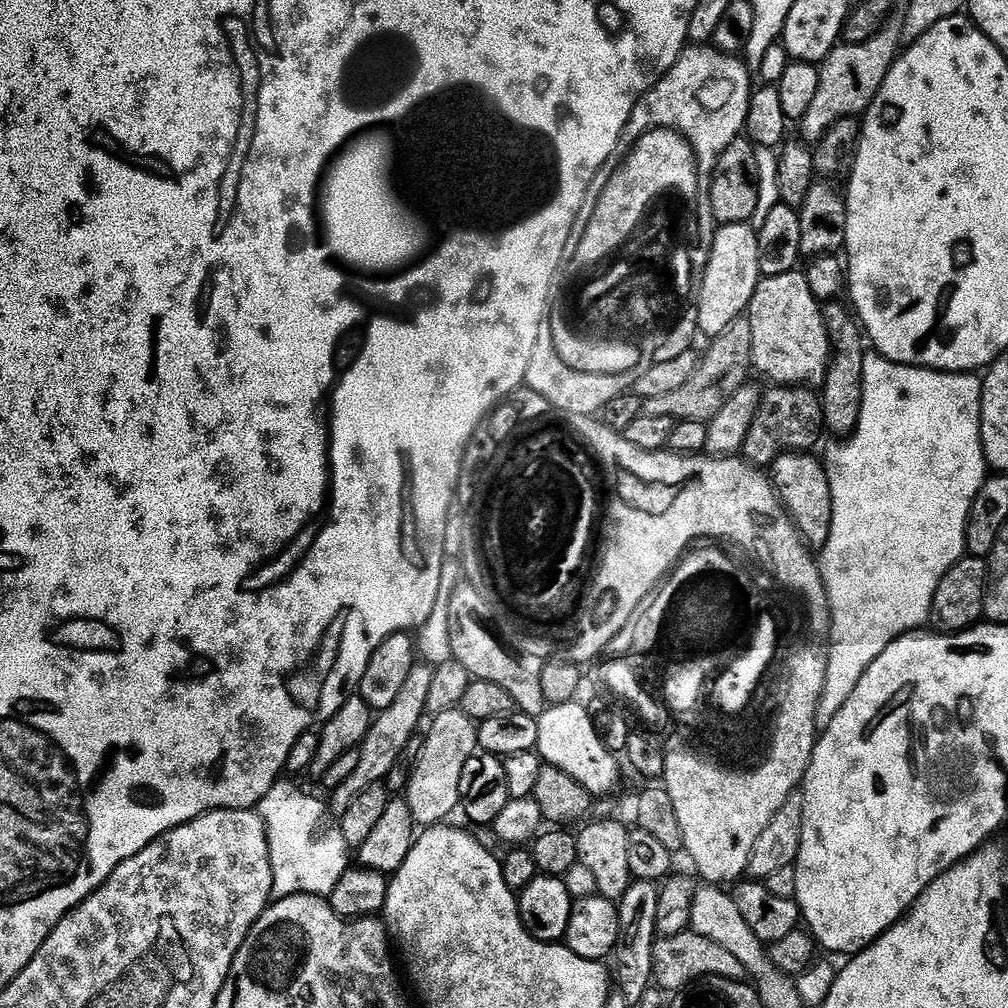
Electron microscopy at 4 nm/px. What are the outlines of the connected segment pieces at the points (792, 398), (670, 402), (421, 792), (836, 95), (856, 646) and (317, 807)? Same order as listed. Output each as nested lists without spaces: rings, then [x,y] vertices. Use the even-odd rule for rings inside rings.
[[[772,386],[769,387],[770,390],[767,389],[763,393],[763,396],[760,399],[760,408],[757,410],[756,417],[753,420],[753,424],[750,426],[749,433],[746,434],[744,446],[742,449],[743,459],[747,460],[749,464],[753,466],[770,466],[774,461],[783,454],[783,452],[808,452],[812,450],[812,447],[815,446],[816,443],[820,440],[820,435],[825,435],[826,429],[824,427],[824,406],[819,395],[816,396],[811,387],[808,386]]]
[[[741,318],[730,322],[722,334],[711,337],[708,349],[704,356],[699,357],[694,374],[686,378],[686,383],[670,394],[662,394],[662,398],[643,401],[642,412],[646,416],[669,416],[677,420],[693,420],[694,422],[708,422],[722,410],[736,391],[742,385],[749,383],[748,372],[752,367],[752,339],[750,338],[750,322]]]
[[[451,708],[435,713],[431,719],[428,737],[425,738],[424,745],[420,748],[420,757],[412,768],[406,793],[412,819],[420,826],[443,824],[455,808],[457,811],[461,807],[462,770],[469,758],[478,751],[477,721],[472,720],[465,712],[461,712],[459,708]]]
[[[889,22],[866,42],[861,44],[841,43],[819,65],[820,81],[818,92],[809,110],[798,121],[799,135],[805,141],[821,140],[824,132],[834,122],[859,117],[868,111],[874,102],[882,82],[886,82],[886,74],[892,68],[902,48],[902,28],[899,23]]]
[[[879,354],[865,355],[862,366],[862,402],[860,412],[856,415],[856,427],[847,438],[832,442],[836,444],[830,445],[828,453],[822,456],[826,478],[830,484],[832,525],[830,538],[822,549],[821,556],[824,557],[819,557],[818,563],[828,591],[828,602],[832,611],[832,629],[830,643],[827,645],[826,680],[821,688],[822,696],[816,715],[817,729],[823,730],[830,726],[834,714],[838,714],[842,706],[846,706],[846,698],[850,698],[862,674],[879,658],[882,650],[886,650],[886,646],[890,646],[899,636],[907,636],[909,632],[923,629],[929,623],[934,594],[942,578],[948,573],[950,566],[954,566],[966,555],[964,535],[968,525],[970,506],[990,472],[988,462],[984,459],[984,447],[980,437],[981,398],[982,380],[979,375],[967,372],[938,372],[934,368],[913,368],[910,364],[896,364],[893,360],[888,360]]]
[[[281,778],[277,780],[276,784],[260,799],[258,805],[258,811],[262,819],[264,819],[264,825],[266,826],[266,834],[268,835],[268,845],[270,846],[270,866],[272,867],[272,895],[276,900],[282,898],[290,898],[291,896],[297,896],[298,894],[310,894],[311,896],[322,896],[325,898],[331,897],[334,886],[338,886],[338,878],[342,878],[342,874],[348,871],[350,867],[350,861],[348,861],[348,855],[350,855],[350,849],[346,838],[342,838],[339,827],[332,826],[324,832],[324,808],[326,812],[326,804],[319,800],[316,796],[311,796],[308,792],[303,792],[296,784],[291,784],[287,778]]]

